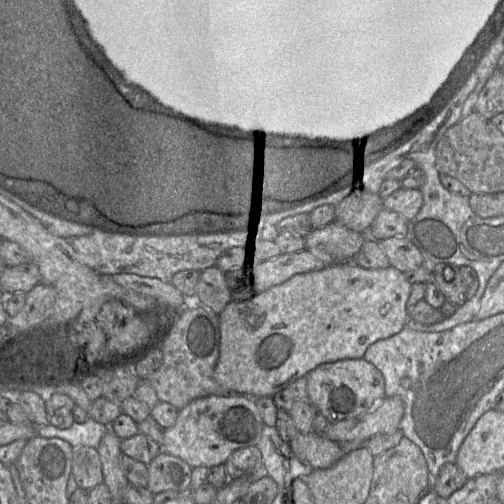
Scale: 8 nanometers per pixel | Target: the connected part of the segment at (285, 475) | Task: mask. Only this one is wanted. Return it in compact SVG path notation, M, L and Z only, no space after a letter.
M263 424L257 448L262 455L262 471L285 491L301 478L308 478L315 470L307 461L294 454L290 443L283 441L276 427Z

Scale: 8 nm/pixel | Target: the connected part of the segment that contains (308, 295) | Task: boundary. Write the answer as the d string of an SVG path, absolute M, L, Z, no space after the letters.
M341 262L321 270L295 275L280 285L269 289L262 289L250 296L232 298L224 310L218 314L220 348L219 358L214 369L214 379L231 394L246 395L253 399L264 396L273 397L297 379L308 375L321 364L336 362L342 359L363 358L370 345L378 340L386 339L399 333L406 326L409 319L407 301L411 290L412 284L406 280L404 273L392 266L385 269L364 269L354 262Z

